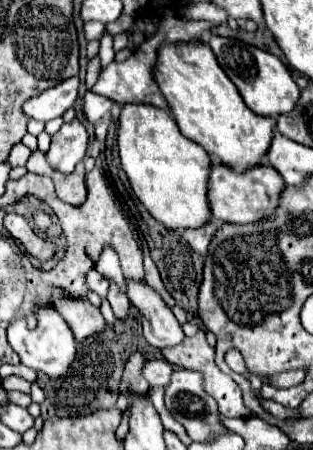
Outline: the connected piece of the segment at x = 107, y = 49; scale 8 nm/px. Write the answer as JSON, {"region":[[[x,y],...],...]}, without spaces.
{"region":[[[106,35],[101,39],[99,57],[101,60],[101,72],[115,58],[115,51],[113,49],[113,39],[111,36]]]}

